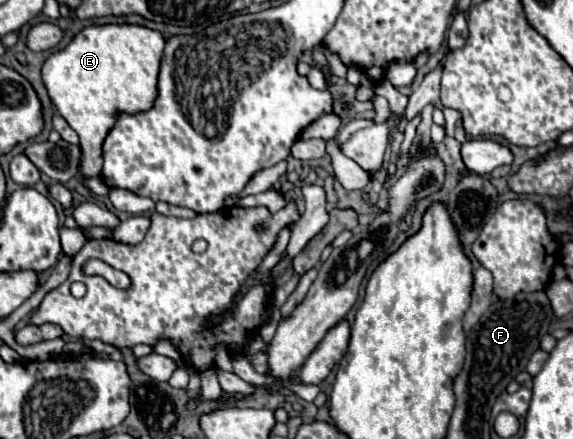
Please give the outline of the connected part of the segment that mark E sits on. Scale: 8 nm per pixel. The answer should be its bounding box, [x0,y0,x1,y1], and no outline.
[42,26,164,174]

